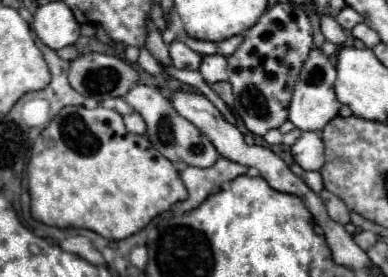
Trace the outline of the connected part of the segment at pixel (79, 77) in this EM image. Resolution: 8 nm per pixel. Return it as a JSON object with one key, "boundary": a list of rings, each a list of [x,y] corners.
{"boundary":[[[86,52],[70,62],[68,80],[78,94],[102,102],[124,96],[138,82],[138,72],[120,56]]]}

